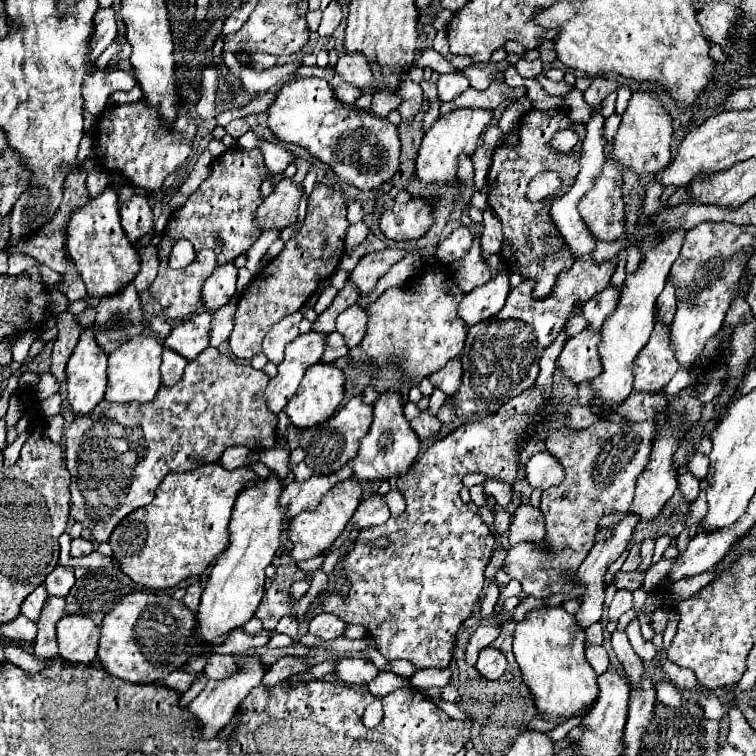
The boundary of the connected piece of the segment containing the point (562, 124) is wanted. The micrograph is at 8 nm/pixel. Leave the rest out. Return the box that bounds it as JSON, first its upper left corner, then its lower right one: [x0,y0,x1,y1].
[488,110,582,298]

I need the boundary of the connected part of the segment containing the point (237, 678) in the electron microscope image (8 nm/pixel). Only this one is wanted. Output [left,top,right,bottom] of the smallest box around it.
[188,656,264,740]

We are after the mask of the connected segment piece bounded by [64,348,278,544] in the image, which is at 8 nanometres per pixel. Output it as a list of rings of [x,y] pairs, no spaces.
[[[208,348],[206,352],[202,352],[196,360],[188,362],[186,370],[184,370],[184,376],[180,382],[176,382],[176,386],[168,388],[168,386],[162,386],[158,390],[158,396],[150,402],[150,404],[108,404],[108,402],[100,402],[90,414],[86,416],[78,416],[72,426],[66,430],[66,452],[64,452],[64,458],[66,458],[66,468],[70,470],[72,474],[72,482],[70,482],[70,516],[82,524],[82,528],[90,530],[94,540],[100,544],[100,542],[108,542],[110,540],[110,532],[126,518],[126,514],[134,512],[136,508],[142,508],[146,504],[150,504],[154,500],[154,492],[160,484],[160,480],[170,474],[170,472],[188,472],[200,464],[208,464],[208,462],[218,462],[222,452],[230,446],[246,446],[250,450],[268,450],[268,448],[274,448],[276,444],[276,424],[278,424],[278,418],[276,414],[272,414],[268,408],[266,408],[266,402],[264,402],[264,390],[268,386],[268,376],[264,374],[264,370],[254,370],[250,364],[236,364],[232,362],[226,354],[220,354],[216,348]]]

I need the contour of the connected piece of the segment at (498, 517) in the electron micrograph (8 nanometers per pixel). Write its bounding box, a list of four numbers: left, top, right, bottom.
[490,504,512,534]

